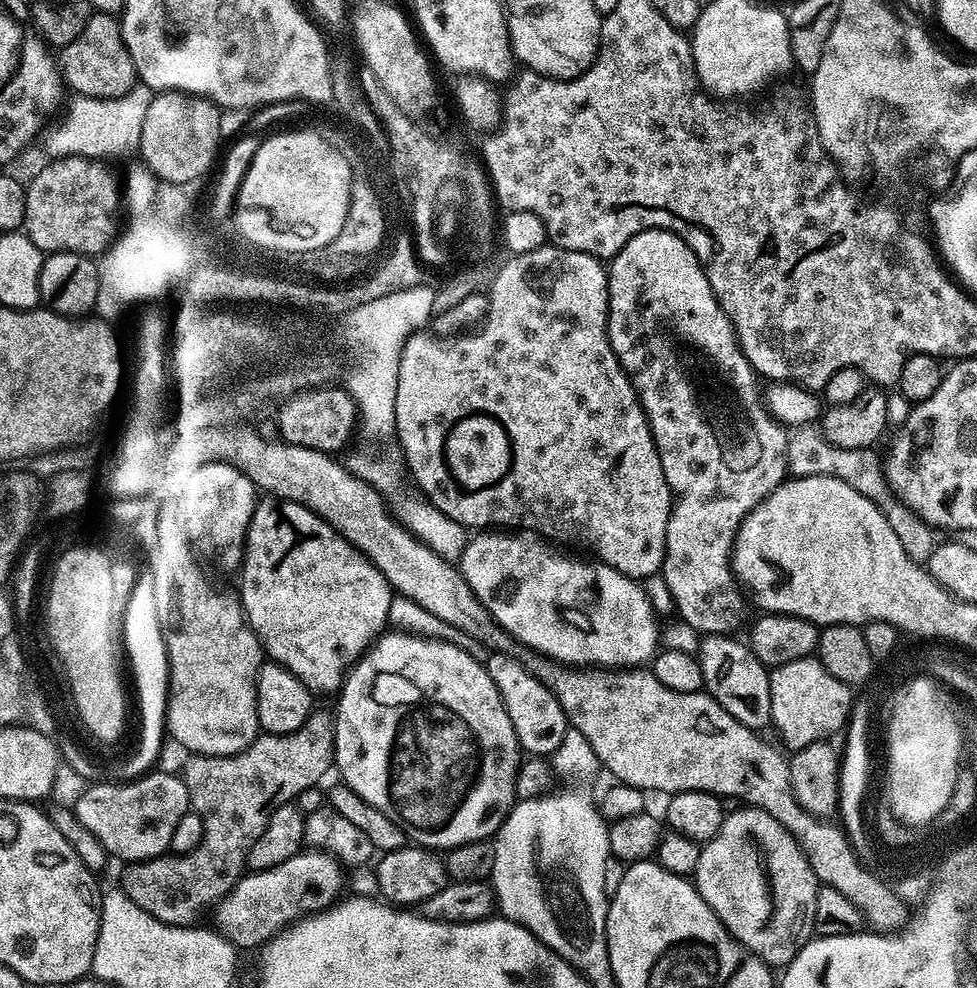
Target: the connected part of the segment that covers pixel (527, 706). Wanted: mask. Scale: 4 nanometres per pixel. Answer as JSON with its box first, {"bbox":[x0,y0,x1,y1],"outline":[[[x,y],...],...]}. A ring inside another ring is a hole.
{"bbox":[486,652,570,758],"outline":[[[493,652],[486,661],[490,674],[490,682],[498,686],[498,694],[506,706],[506,714],[510,714],[510,722],[514,726],[514,734],[518,738],[521,749],[532,758],[548,758],[548,755],[559,753],[570,732],[568,719],[564,717],[562,706],[530,670],[516,656],[506,656],[501,652]]]}

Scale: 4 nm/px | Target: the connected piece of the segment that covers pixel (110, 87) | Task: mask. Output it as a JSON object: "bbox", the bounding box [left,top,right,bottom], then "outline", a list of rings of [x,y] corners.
{"bbox":[58,11,138,99],"outline":[[[93,11],[82,34],[78,34],[70,46],[59,49],[58,67],[63,83],[67,87],[69,84],[77,97],[114,99],[126,94],[138,83],[130,50],[126,50],[126,42],[122,38],[120,21],[107,12]]]}

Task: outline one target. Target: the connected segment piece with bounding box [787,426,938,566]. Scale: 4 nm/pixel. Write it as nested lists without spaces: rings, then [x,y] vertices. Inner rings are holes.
[[[800,426],[788,437],[788,466],[787,471],[793,477],[799,472],[808,472],[808,464],[824,464],[824,476],[828,476],[828,468],[832,468],[832,476],[837,476],[842,482],[854,486],[862,498],[870,498],[878,510],[890,522],[890,530],[898,534],[898,542],[902,542],[902,550],[914,563],[921,566],[927,565],[930,554],[934,554],[938,543],[937,533],[931,524],[928,524],[914,510],[910,510],[901,500],[892,493],[892,487],[888,484],[888,477],[884,475],[882,456],[876,453],[875,447],[855,448],[846,450],[826,442],[824,433],[816,426]],[[936,535],[936,536],[935,536]]]

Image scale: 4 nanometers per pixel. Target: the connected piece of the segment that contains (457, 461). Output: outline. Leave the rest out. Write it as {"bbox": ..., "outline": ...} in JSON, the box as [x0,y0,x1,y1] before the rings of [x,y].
{"bbox":[440,416,516,498],"outline":[[[480,416],[460,422],[452,436],[448,436],[444,430],[440,458],[446,478],[452,480],[458,496],[474,498],[480,492],[494,492],[494,486],[500,486],[506,480],[508,462],[516,450],[516,442],[508,428],[510,426],[506,426],[504,422],[496,422],[492,416]]]}

